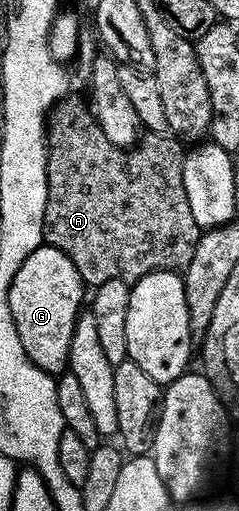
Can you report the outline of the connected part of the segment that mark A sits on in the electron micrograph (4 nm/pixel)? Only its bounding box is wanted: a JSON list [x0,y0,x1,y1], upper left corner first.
[44,95,201,286]

